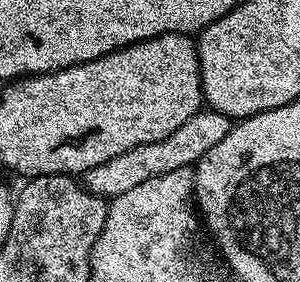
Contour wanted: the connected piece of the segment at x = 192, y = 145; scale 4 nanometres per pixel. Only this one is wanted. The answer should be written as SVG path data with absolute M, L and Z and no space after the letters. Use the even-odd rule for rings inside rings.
M210 107L197 110L193 119L185 119L173 135L165 135L165 139L157 139L155 143L145 143L139 147L133 147L122 155L116 155L105 163L97 163L97 167L82 174L81 184L93 195L104 199L110 199L117 195L125 195L132 187L145 183L145 179L155 179L157 175L167 175L169 171L178 169L191 169L199 164L205 151L217 147L225 135L229 135L233 121L232 118L221 115L221 111Z

